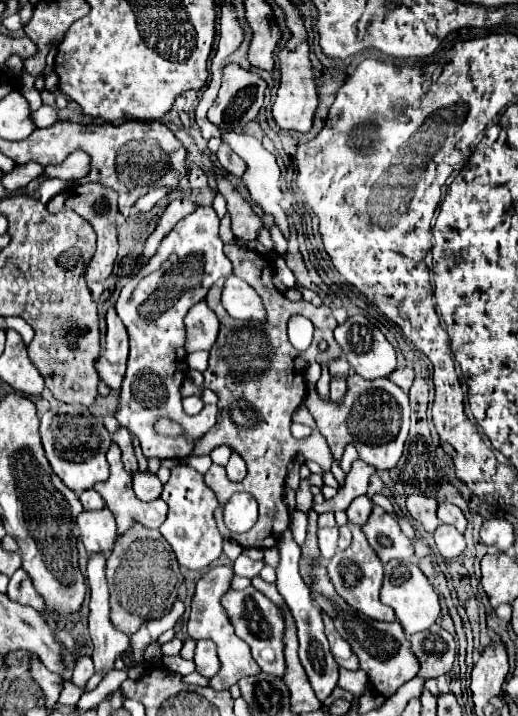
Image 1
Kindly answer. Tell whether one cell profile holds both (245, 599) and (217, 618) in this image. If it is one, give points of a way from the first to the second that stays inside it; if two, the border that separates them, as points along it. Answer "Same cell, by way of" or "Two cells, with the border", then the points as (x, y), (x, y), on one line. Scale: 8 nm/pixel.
Two cells, with the border (231, 588), (222, 596), (223, 609), (226, 609), (227, 617), (230, 617), (235, 635), (249, 645), (251, 655), (255, 659)

